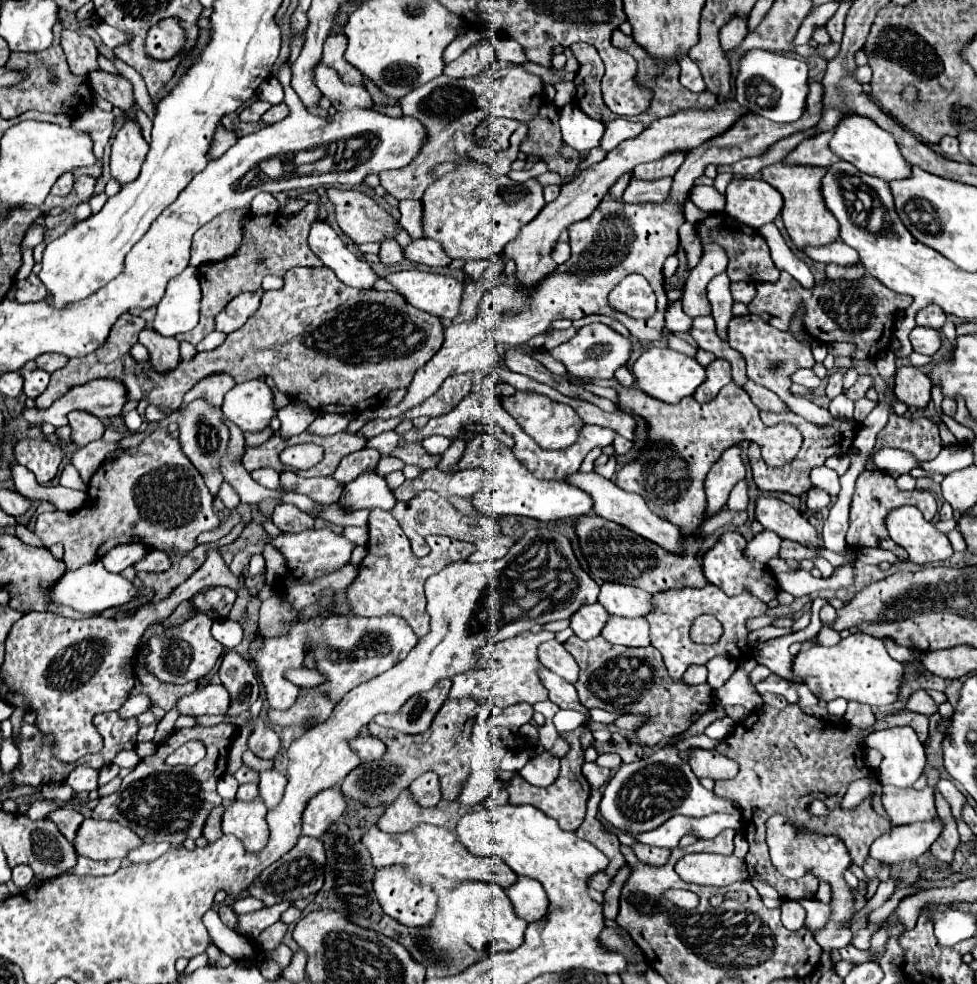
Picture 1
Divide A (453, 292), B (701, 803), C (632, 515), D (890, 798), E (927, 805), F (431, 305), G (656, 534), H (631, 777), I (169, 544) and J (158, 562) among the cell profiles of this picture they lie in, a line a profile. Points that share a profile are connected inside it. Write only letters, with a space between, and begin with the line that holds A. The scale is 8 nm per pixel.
A F
B H
C G
D E
I
J

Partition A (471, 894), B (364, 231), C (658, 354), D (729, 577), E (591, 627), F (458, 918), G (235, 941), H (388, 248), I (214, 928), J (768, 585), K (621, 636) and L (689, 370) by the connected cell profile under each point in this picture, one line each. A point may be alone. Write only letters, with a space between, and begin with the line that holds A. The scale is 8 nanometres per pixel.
A F
B
C L
D J
E
G I
H
K

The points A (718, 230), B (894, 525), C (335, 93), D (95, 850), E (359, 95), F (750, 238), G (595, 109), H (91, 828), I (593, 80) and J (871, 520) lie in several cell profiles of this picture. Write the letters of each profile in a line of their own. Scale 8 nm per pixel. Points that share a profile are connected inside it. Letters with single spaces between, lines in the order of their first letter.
A F
B
C E
D H
G I
J

